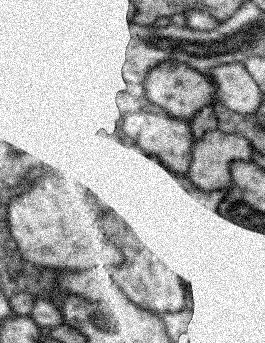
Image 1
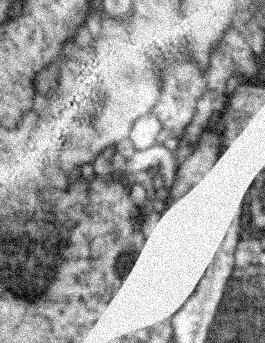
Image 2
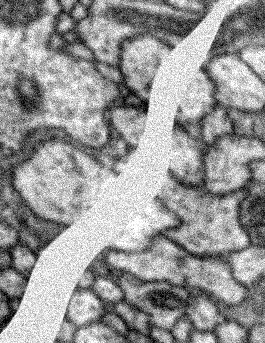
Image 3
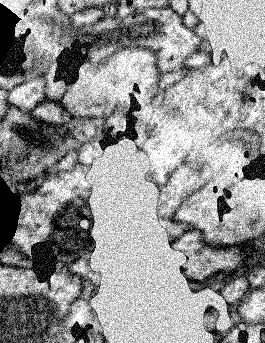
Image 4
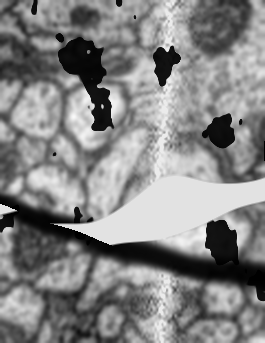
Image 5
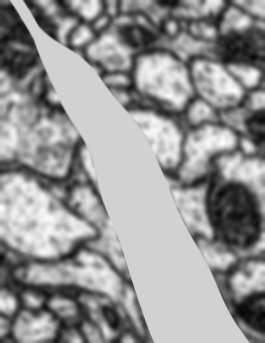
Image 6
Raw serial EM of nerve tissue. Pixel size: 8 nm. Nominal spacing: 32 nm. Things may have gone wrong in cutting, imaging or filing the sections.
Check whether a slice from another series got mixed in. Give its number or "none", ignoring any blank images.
2

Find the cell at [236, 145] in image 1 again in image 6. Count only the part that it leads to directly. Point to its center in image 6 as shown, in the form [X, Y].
[199, 146]

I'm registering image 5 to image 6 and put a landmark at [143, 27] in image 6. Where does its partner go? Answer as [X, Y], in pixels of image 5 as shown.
[114, 58]

